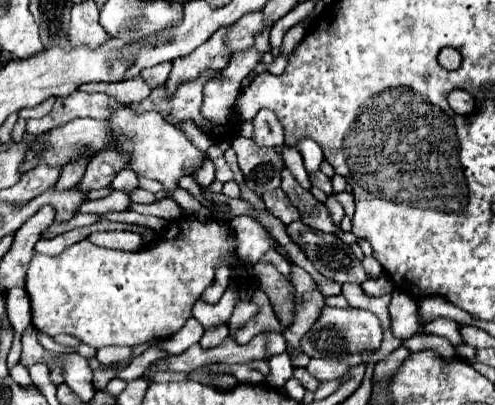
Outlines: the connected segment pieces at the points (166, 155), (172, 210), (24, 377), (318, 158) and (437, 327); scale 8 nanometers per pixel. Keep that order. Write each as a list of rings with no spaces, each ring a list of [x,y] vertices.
[[[129,108],[117,110],[111,116],[111,126],[115,132],[121,134],[119,144],[111,144],[111,148],[117,148],[121,152],[127,152],[131,156],[129,168],[151,178],[159,180],[163,184],[163,190],[167,196],[171,196],[178,188],[179,178],[187,174],[189,170],[195,172],[203,166],[207,160],[207,154],[201,152],[191,144],[191,140],[181,132],[177,126],[169,124],[161,114],[157,112],[145,112],[145,114],[135,114]]]
[[[161,198],[155,204],[149,204],[149,206],[133,202],[129,208],[135,210],[135,212],[141,212],[141,214],[155,214],[155,216],[161,216],[165,220],[175,220],[175,218],[179,218],[183,214],[181,206],[171,198]]]
[[[21,364],[13,366],[13,368],[9,370],[9,374],[11,374],[13,380],[17,380],[21,386],[29,386],[29,384],[31,384],[31,378],[29,378],[29,374],[27,374],[27,368],[21,366]]]
[[[303,138],[303,140],[299,140],[297,148],[299,148],[299,152],[301,152],[303,160],[305,160],[305,170],[307,172],[319,170],[319,164],[323,162],[323,150],[321,150],[321,146],[315,140]]]
[[[437,320],[437,322],[425,324],[425,326],[423,326],[423,332],[425,332],[425,334],[437,334],[437,336],[443,336],[443,338],[447,338],[453,346],[463,344],[461,334],[459,334],[459,326],[457,326],[455,322],[451,322],[451,320]]]

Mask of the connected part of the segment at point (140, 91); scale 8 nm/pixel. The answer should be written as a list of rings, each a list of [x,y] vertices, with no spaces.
[[[141,76],[115,83],[91,82],[81,86],[79,90],[88,93],[103,92],[103,94],[107,94],[107,96],[111,96],[123,104],[141,102],[151,94],[151,88],[145,84],[145,80]]]

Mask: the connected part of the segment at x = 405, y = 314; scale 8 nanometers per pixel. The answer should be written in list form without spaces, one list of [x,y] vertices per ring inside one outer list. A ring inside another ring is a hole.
[[[395,290],[391,296],[389,314],[391,314],[391,330],[397,338],[407,340],[419,332],[421,322],[417,314],[417,302],[409,294]]]

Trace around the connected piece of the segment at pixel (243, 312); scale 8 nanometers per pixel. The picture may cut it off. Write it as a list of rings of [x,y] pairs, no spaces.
[[[239,300],[235,306],[235,312],[232,313],[228,323],[229,336],[233,338],[234,330],[243,328],[251,318],[255,318],[259,314],[259,306],[255,306],[251,300]]]

